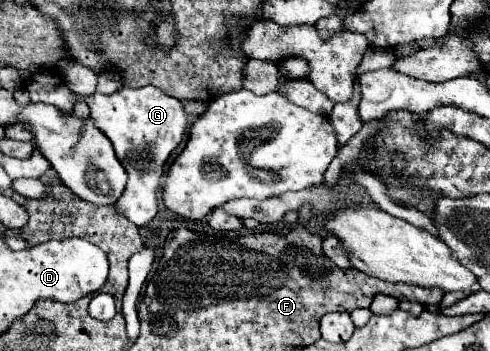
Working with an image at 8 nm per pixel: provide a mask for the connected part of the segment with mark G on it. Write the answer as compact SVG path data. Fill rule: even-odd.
M156 86L136 90L122 88L110 96L100 96L94 92L84 100L90 106L96 126L110 138L116 156L120 158L120 164L128 172L126 190L118 198L116 206L120 210L124 208L124 214L128 220L132 220L132 224L144 228L158 214L160 178L164 174L164 164L176 150L176 146L182 142L190 118L184 106L176 102L176 98L164 94Z

